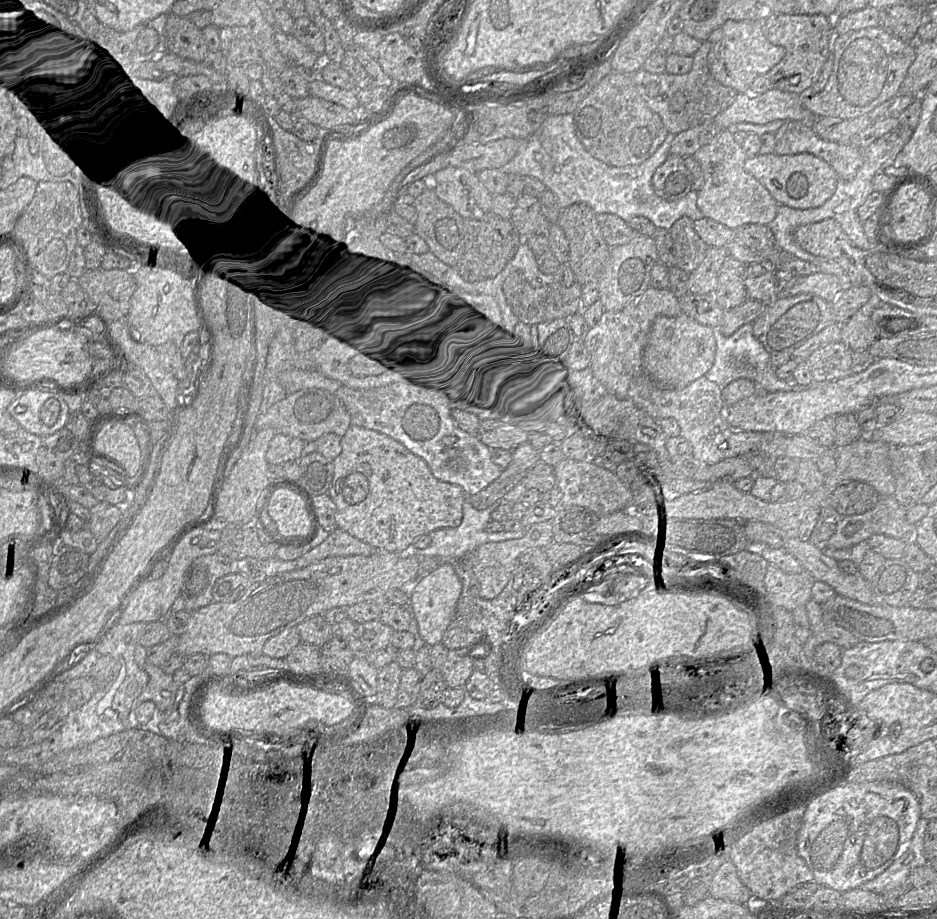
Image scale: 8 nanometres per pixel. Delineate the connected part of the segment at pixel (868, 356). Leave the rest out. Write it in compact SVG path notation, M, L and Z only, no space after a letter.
M832 342L815 350L807 359L814 382L831 381L865 371L876 358L868 349L854 351L843 342Z

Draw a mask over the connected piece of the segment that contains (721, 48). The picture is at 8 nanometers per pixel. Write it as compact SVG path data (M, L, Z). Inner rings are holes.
M728 20L710 34L707 43L707 62L711 76L737 93L750 93L749 88L753 81L761 75L766 75L785 55L783 47L773 45L765 38L762 20Z

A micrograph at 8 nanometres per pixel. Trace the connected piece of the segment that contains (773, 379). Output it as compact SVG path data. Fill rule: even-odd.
M752 323L742 325L730 336L723 335L719 329L713 329L713 333L716 341L715 359L704 376L716 383L721 390L740 378L753 381L760 389L767 392L788 391L798 387L795 382L787 382L776 376L777 367L770 364L771 354L754 336Z

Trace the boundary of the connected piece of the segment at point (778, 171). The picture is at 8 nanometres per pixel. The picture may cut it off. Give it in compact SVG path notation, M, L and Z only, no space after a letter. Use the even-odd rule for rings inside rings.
M809 153L757 154L747 157L745 169L769 191L779 205L794 209L809 209L823 205L835 193L839 181L836 171L830 164Z

